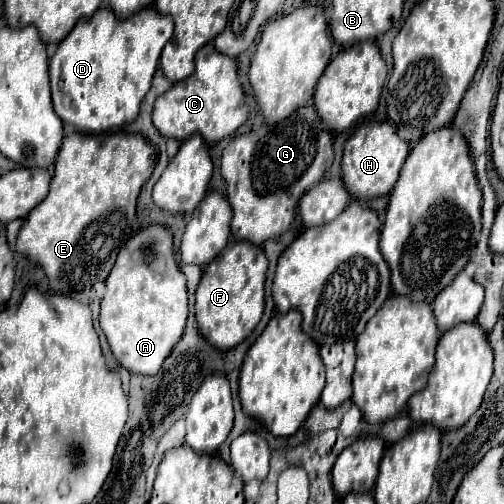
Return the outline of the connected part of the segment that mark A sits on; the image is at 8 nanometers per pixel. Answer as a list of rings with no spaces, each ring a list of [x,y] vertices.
[[[150,224],[126,242],[114,270],[106,280],[100,328],[106,334],[114,358],[132,374],[156,374],[182,338],[188,318],[186,276],[174,260],[172,234],[160,224]]]

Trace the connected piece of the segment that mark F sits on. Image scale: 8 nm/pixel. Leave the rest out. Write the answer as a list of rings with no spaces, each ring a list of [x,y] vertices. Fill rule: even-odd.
[[[232,242],[210,262],[196,288],[196,324],[200,334],[218,350],[238,346],[262,318],[264,312],[264,278],[268,260],[264,252],[246,242]]]

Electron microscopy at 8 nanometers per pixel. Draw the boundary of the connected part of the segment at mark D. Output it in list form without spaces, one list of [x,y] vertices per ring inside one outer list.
[[[100,8],[88,20],[78,20],[74,30],[58,44],[58,50],[50,60],[52,102],[58,116],[66,124],[90,134],[106,132],[108,128],[122,126],[124,122],[134,122],[138,118],[140,104],[152,86],[152,76],[158,68],[162,48],[172,38],[172,32],[172,18],[158,14],[154,8],[144,8],[126,20],[118,20],[110,8]]]

